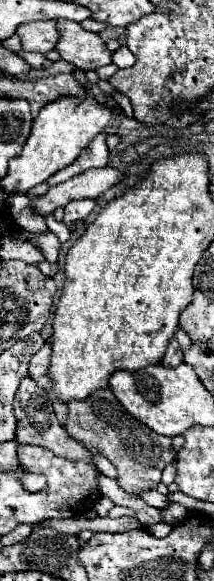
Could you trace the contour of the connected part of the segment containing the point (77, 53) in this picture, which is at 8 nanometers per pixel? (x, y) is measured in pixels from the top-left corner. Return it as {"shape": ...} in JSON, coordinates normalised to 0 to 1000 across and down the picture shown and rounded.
{"shape":[[[276,34],[276,59],[285,65],[266,72],[266,90],[322,110],[397,124],[519,110],[528,93],[500,86],[463,59],[388,52],[379,41],[341,34]]]}

